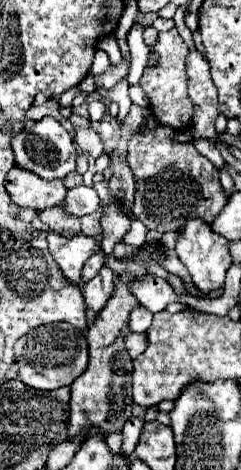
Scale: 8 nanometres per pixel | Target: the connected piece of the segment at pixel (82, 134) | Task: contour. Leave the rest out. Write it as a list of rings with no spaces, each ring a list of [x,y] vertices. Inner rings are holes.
[[[76,128],[76,144],[84,150],[84,154],[90,154],[92,158],[100,158],[104,154],[102,150],[102,140],[96,134],[96,130],[86,130],[86,128]]]

